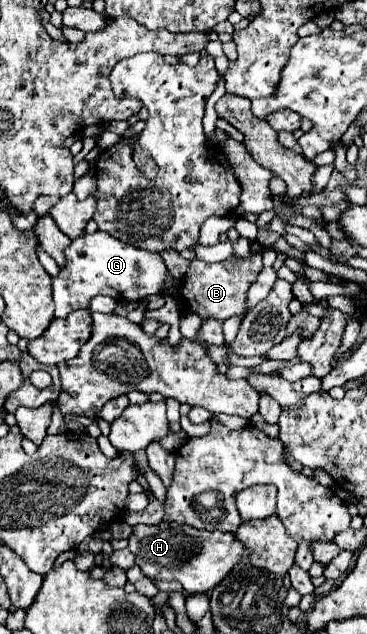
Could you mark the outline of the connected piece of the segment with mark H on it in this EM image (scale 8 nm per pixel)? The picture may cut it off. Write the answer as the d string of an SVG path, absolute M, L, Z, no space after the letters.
M179 523L135 525L129 537L129 551L135 555L135 565L153 581L179 581L187 593L209 593L221 583L229 571L249 551L235 539L233 533L199 531Z

